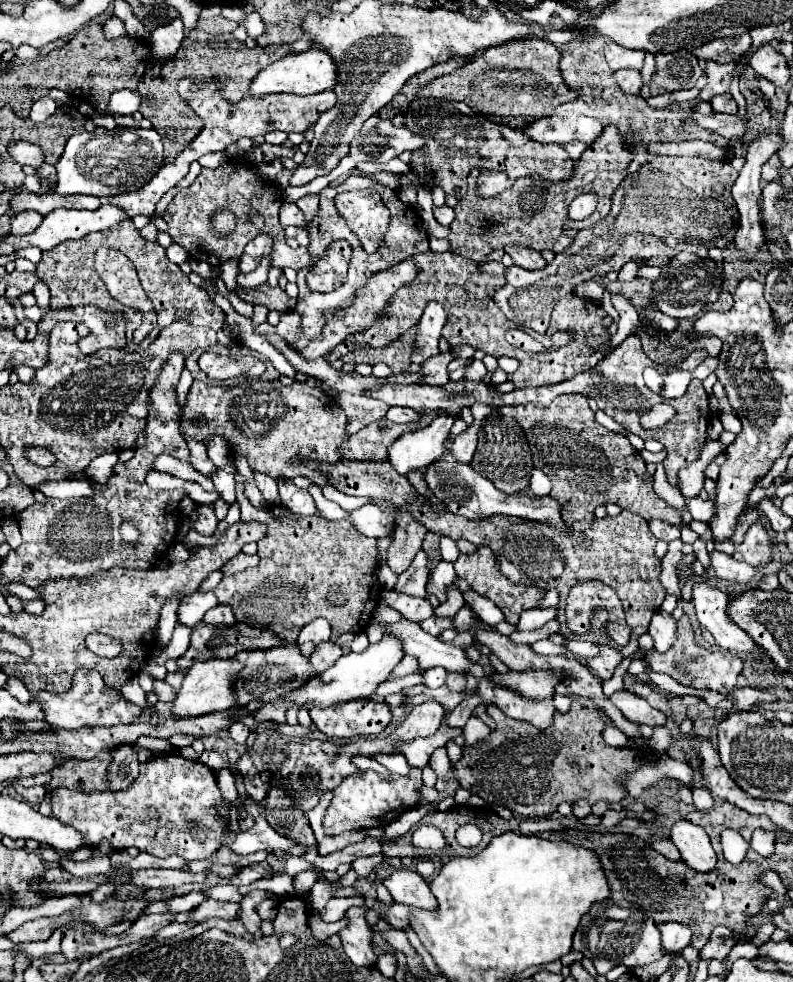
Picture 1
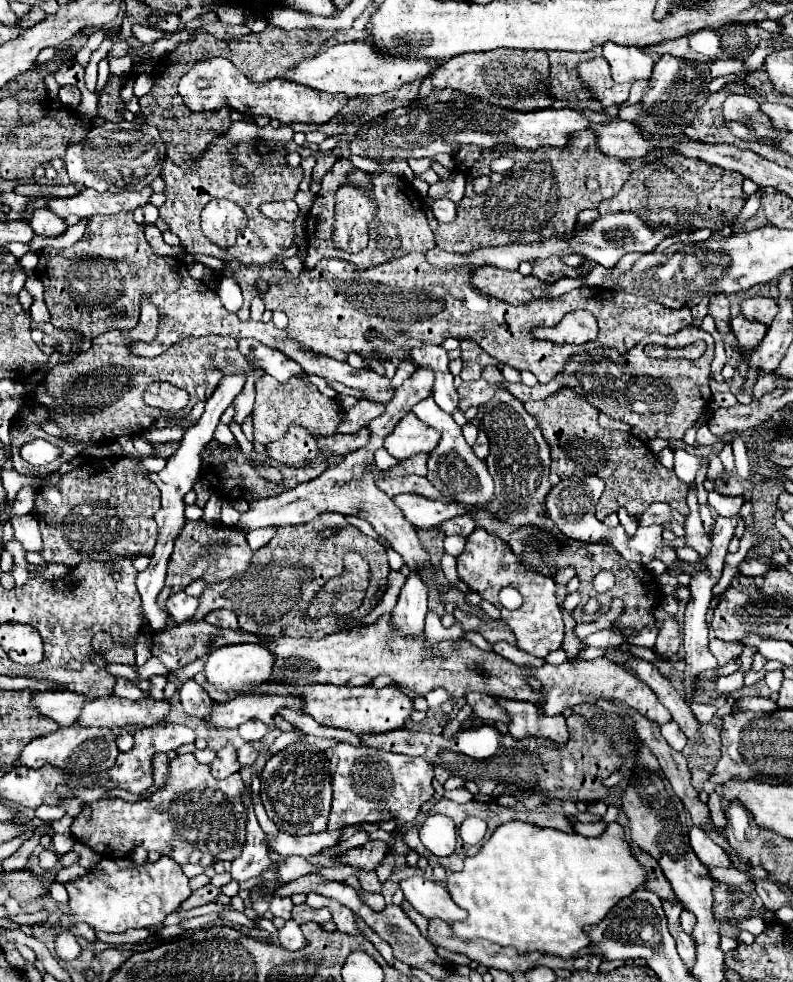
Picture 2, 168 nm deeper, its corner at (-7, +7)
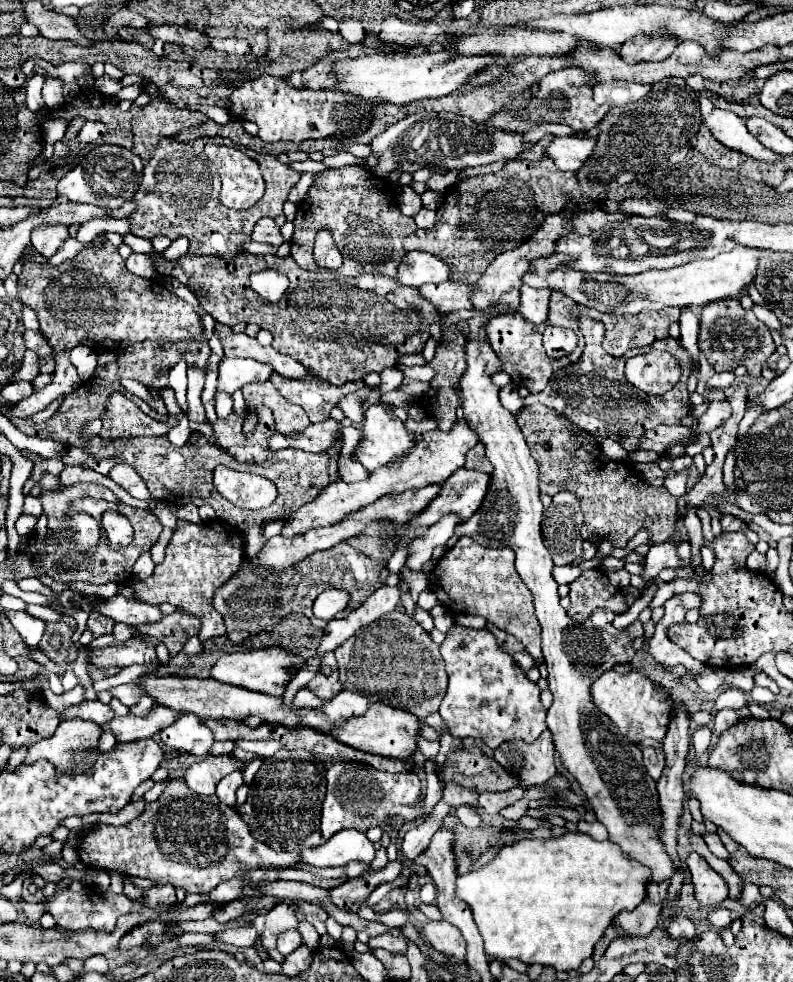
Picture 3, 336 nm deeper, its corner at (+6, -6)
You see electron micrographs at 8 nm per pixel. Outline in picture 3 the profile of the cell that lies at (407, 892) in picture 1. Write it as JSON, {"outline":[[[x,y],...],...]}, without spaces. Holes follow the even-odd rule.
{"outline":[[[428,921],[422,927],[422,935],[428,939],[428,943],[438,949],[440,953],[452,953],[454,959],[464,961],[464,951],[466,951],[466,943],[464,937],[460,935],[460,931],[450,925],[448,921]]]}

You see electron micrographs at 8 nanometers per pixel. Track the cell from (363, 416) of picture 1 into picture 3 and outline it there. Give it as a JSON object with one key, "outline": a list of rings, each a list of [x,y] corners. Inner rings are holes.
{"outline":[[[328,419],[322,423],[308,425],[304,431],[298,431],[296,435],[280,435],[276,431],[272,433],[268,447],[272,447],[272,451],[292,447],[302,451],[322,453],[322,451],[328,451],[328,447],[336,441],[336,437],[338,437],[338,423],[334,419]]]}

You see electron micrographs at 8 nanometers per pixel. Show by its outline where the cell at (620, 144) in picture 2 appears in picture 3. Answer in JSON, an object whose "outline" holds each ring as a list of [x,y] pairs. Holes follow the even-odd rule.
{"outline":[[[554,137],[544,155],[552,159],[560,171],[578,171],[594,147],[594,137]]]}

